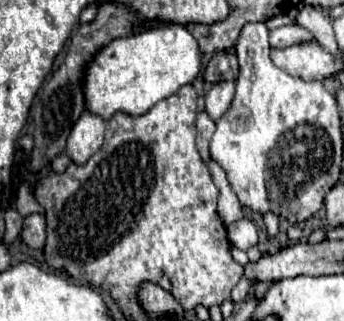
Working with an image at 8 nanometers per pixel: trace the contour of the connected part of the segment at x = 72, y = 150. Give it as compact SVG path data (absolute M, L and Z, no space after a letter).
M85 112L85 116L81 116L81 120L77 120L77 124L73 126L65 152L71 156L73 162L85 164L101 148L103 132L105 120L99 114Z

